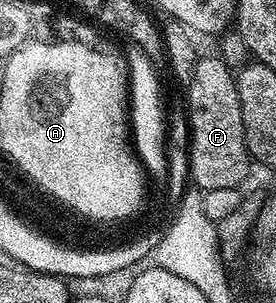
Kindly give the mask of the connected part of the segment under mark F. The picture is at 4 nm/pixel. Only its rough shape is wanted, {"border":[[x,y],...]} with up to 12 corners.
{"border":[[217,55],[193,70],[189,177],[242,186],[253,162],[235,73]]}

